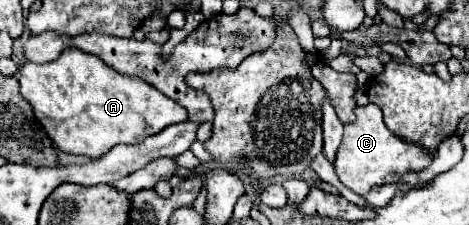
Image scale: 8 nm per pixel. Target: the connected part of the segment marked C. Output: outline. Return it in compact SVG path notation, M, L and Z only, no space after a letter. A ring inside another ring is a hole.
M369 103L365 107L355 107L355 115L357 119L353 123L345 125L345 135L343 135L343 143L335 155L335 173L339 177L339 181L355 191L357 195L367 195L371 191L371 187L375 185L383 185L383 183L397 183L401 181L403 175L407 173L419 173L425 167L429 167L429 163L433 161L433 157L429 153L425 153L421 147L401 141L397 139L383 123L383 113L377 105Z

